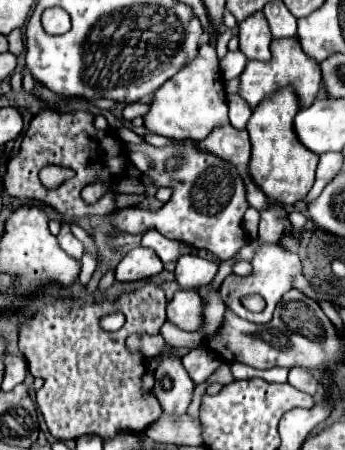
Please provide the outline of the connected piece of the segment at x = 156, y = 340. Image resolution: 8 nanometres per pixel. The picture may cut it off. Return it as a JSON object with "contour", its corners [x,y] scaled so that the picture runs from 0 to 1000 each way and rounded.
{"contour":[[[417,744],[417,753],[371,753],[371,771],[406,771],[406,780],[417,780],[423,798],[441,798],[475,780],[487,780],[493,762],[481,753],[470,753],[470,744]]]}

